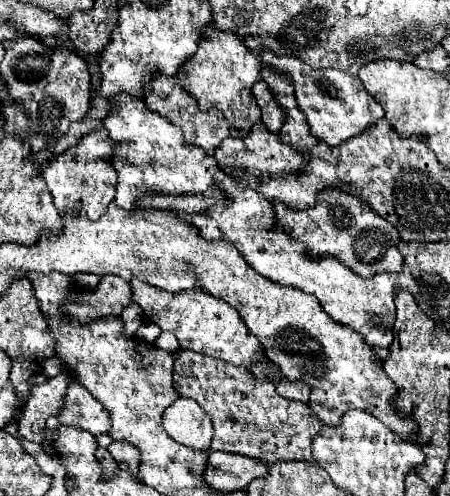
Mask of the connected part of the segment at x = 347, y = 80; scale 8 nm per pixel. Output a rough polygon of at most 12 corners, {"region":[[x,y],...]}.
{"region":[[261,53],[285,69],[311,135],[335,147],[383,119],[359,77]]}

